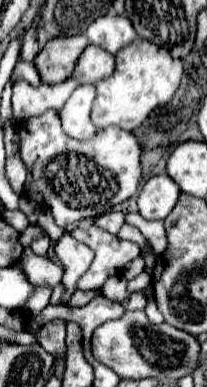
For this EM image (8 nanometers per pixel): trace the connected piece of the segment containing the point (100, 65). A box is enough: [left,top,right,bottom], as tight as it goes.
[72,43,114,85]

